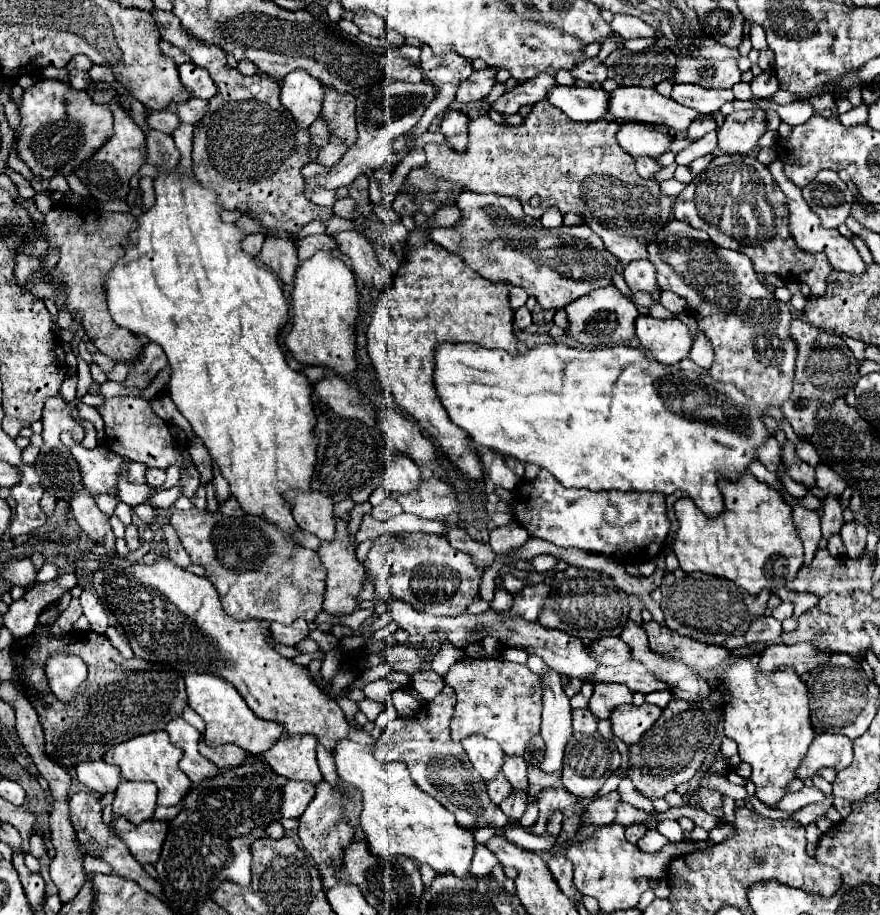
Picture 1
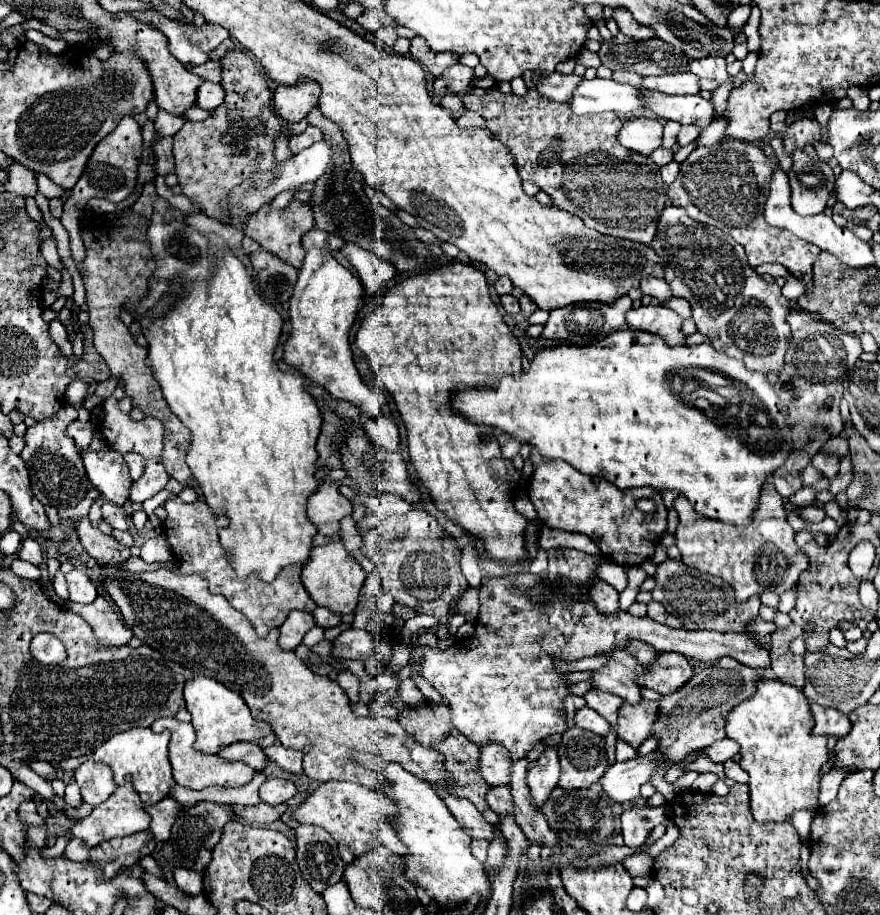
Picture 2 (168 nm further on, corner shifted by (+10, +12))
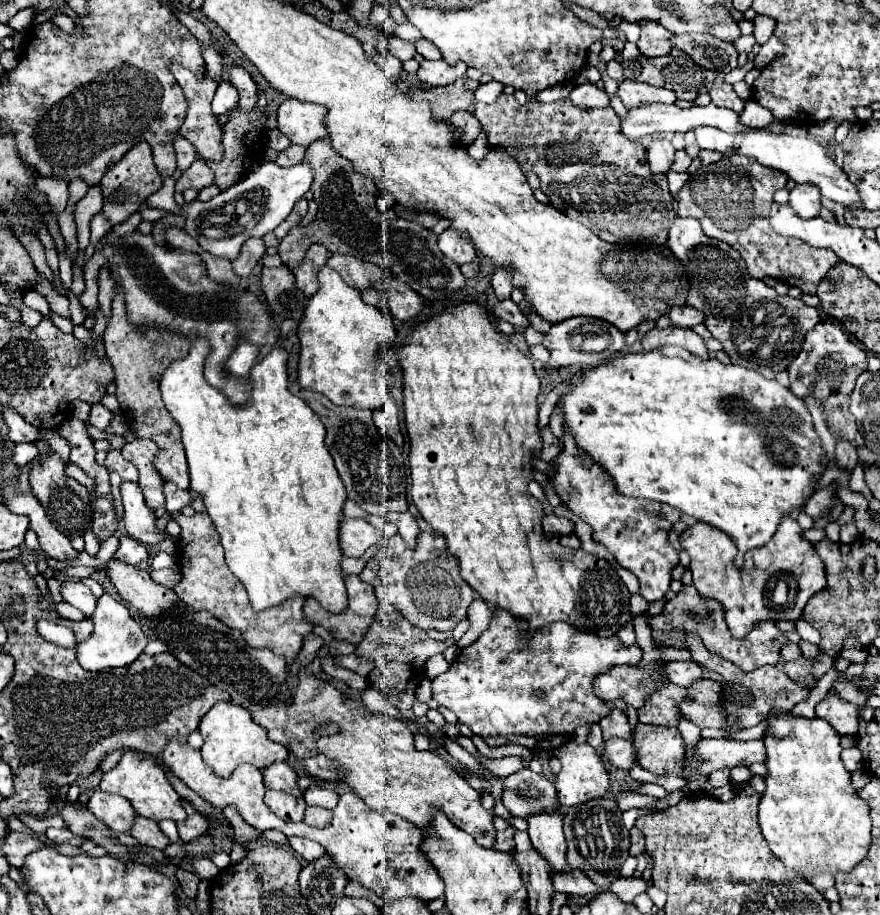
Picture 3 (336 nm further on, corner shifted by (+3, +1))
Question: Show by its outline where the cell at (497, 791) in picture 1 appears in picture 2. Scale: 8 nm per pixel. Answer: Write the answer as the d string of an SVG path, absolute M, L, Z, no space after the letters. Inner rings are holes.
M491 788L487 790L487 804L493 812L497 812L499 816L505 816L505 814L513 814L513 798L509 794L509 788Z

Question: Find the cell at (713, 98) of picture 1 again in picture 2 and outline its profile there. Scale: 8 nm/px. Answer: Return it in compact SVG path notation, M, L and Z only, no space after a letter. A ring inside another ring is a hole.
M691 72L683 74L665 74L665 76L647 76L643 78L645 88L653 88L665 94L699 94L699 76Z

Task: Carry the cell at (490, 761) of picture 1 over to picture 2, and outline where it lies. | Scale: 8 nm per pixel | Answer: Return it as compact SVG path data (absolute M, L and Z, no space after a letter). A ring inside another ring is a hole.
M501 744L479 746L479 770L487 784L509 784L509 766L511 758L507 748L503 748Z

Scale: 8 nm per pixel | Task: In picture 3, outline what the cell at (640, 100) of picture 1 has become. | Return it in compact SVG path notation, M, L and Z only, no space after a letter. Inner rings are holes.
M696 127L694 129L700 149L708 149L714 153L720 153L722 157L730 157L736 153L736 141L734 135L718 131L714 127Z

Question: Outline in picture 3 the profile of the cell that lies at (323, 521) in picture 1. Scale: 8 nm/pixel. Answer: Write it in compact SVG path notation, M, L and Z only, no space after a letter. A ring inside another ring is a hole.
M344 519L340 525L340 547L346 557L360 557L382 539L384 533L364 519Z

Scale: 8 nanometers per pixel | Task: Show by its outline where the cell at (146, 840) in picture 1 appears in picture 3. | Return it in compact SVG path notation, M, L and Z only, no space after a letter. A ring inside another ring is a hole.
M188 801L184 803L184 811L188 813L188 819L184 823L178 823L178 833L182 841L192 841L196 837L200 837L202 833L206 833L208 829L208 817L204 817L200 811L196 811Z

